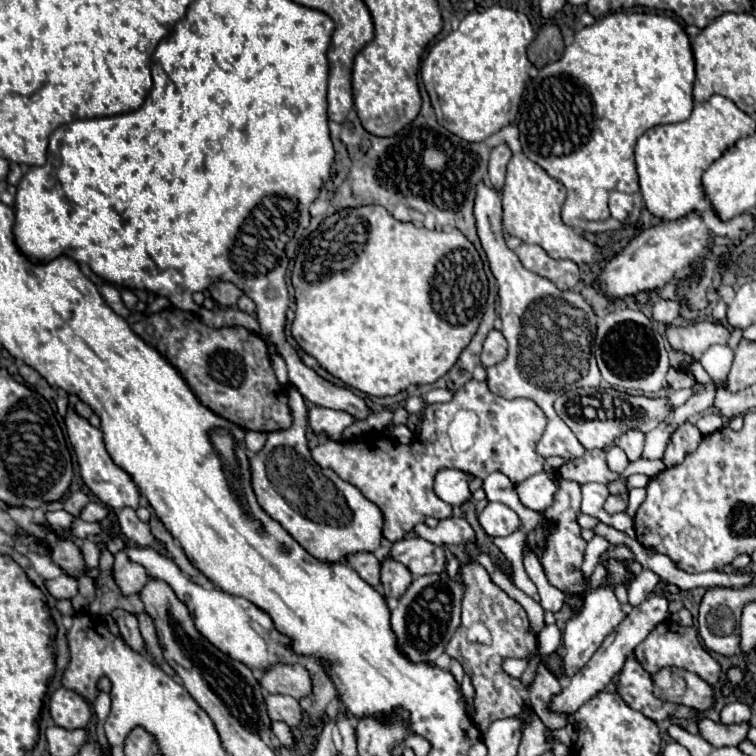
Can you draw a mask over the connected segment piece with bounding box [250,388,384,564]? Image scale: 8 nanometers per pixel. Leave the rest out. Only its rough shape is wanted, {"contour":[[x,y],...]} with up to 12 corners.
{"contour":[[306,404],[250,460],[260,506],[320,562],[380,548],[384,518],[324,472]]}

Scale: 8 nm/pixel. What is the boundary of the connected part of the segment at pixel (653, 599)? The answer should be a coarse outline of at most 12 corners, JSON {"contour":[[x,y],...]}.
{"contour":[[650,594],[612,630],[552,700],[574,714],[620,672],[628,654],[670,616]]}

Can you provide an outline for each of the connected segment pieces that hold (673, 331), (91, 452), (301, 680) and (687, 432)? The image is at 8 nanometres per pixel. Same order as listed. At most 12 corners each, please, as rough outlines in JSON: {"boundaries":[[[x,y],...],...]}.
{"boundaries":[[[716,322],[668,328],[672,348],[700,360],[710,344],[726,344]],[[72,408],[70,444],[82,480],[106,506],[136,510],[140,492],[112,462],[102,430]],[[272,664],[260,686],[270,694],[308,696],[302,664]],[[694,424],[678,426],[664,458],[666,468],[682,464],[698,448]]]}

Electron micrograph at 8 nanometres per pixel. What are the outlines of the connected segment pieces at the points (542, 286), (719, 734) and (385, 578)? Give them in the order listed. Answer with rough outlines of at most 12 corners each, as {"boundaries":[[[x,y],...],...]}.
{"boundaries":[[[500,192],[474,218],[498,284],[508,356],[488,388],[548,418],[540,456],[582,456],[552,404],[602,380],[596,314],[506,246]],[[698,720],[700,734],[714,746],[738,746],[750,724]],[[386,556],[382,586],[388,596],[400,596],[412,584],[408,568]]]}

